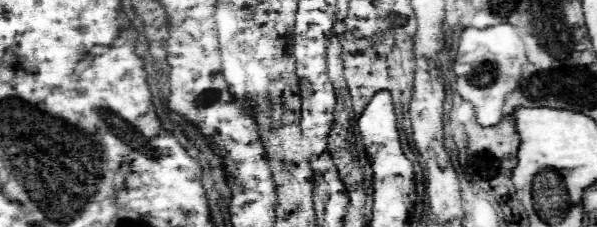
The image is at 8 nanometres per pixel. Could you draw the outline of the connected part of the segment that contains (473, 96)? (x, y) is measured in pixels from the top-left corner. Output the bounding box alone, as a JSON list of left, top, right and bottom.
[453,24,527,126]

